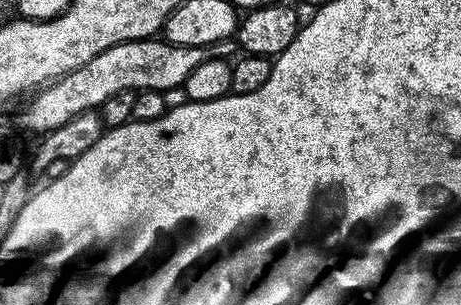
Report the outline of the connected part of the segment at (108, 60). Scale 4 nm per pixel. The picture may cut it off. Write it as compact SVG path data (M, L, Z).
M164 39L124 41L95 55L91 63L83 63L83 67L36 90L26 100L30 101L26 103L25 110L21 113L21 121L27 128L34 129L37 135L41 135L67 123L67 119L83 111L97 109L119 91L180 89L184 86L187 75L191 75L191 71L195 71L195 67L199 67L199 63L203 63L206 56L206 50L202 47L172 45L170 41Z

